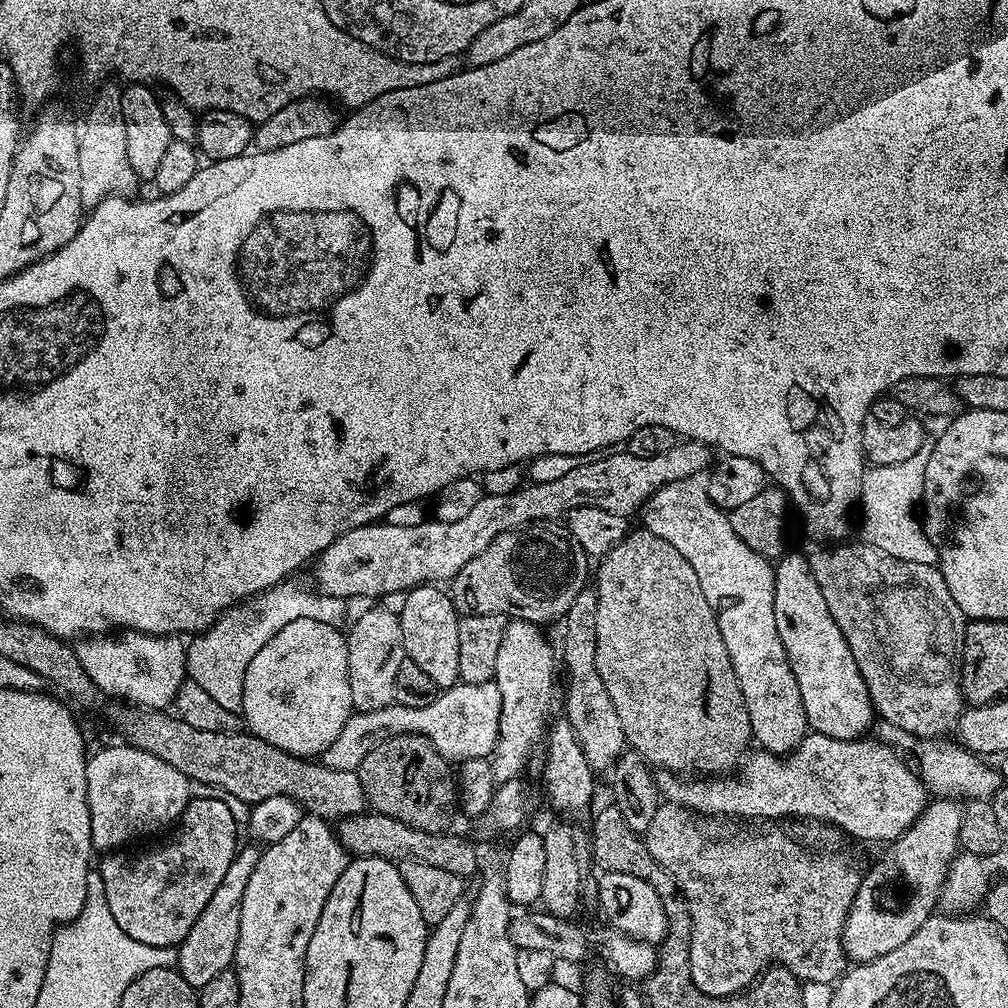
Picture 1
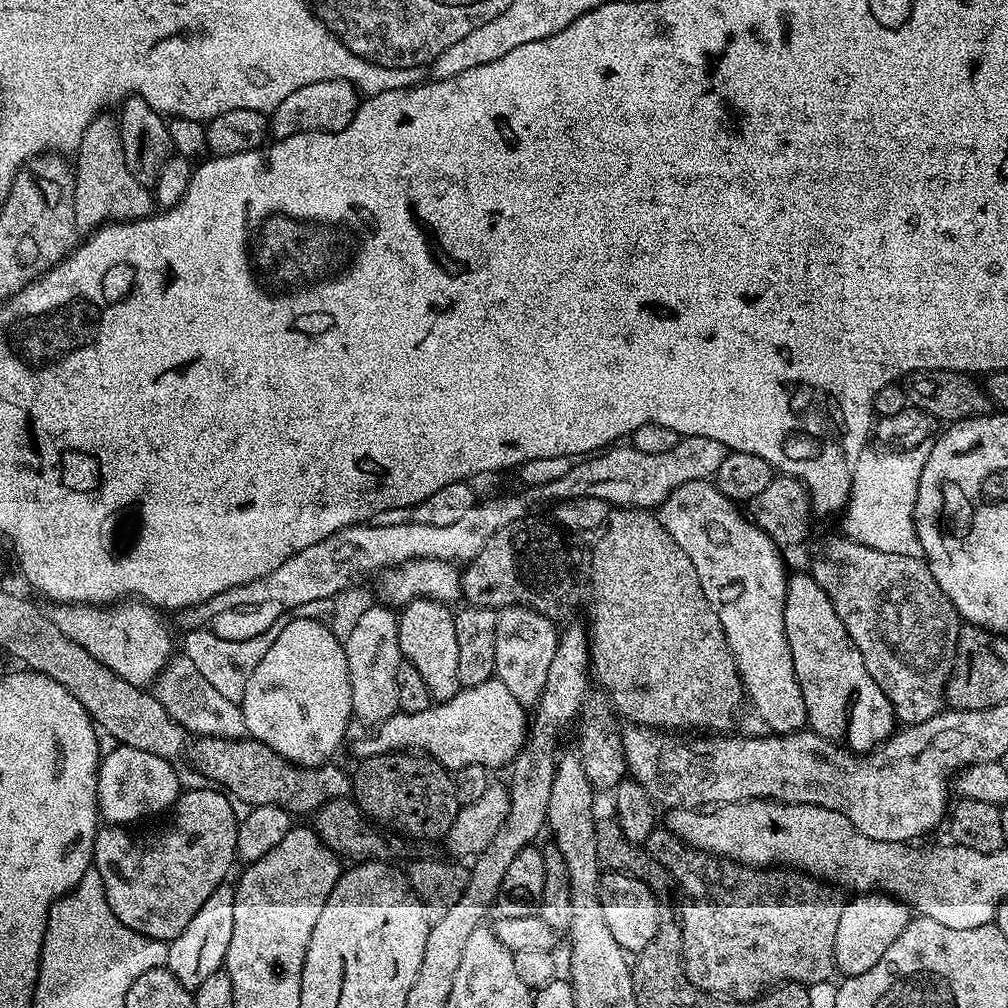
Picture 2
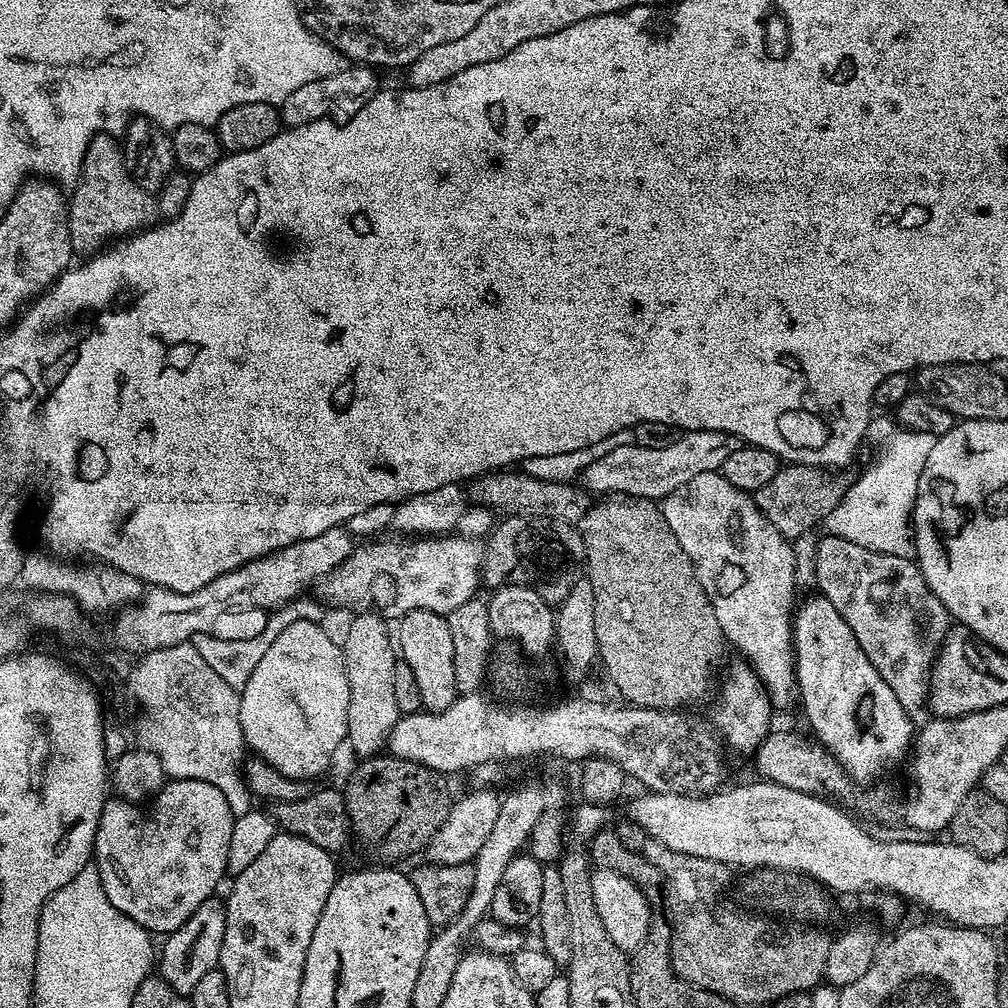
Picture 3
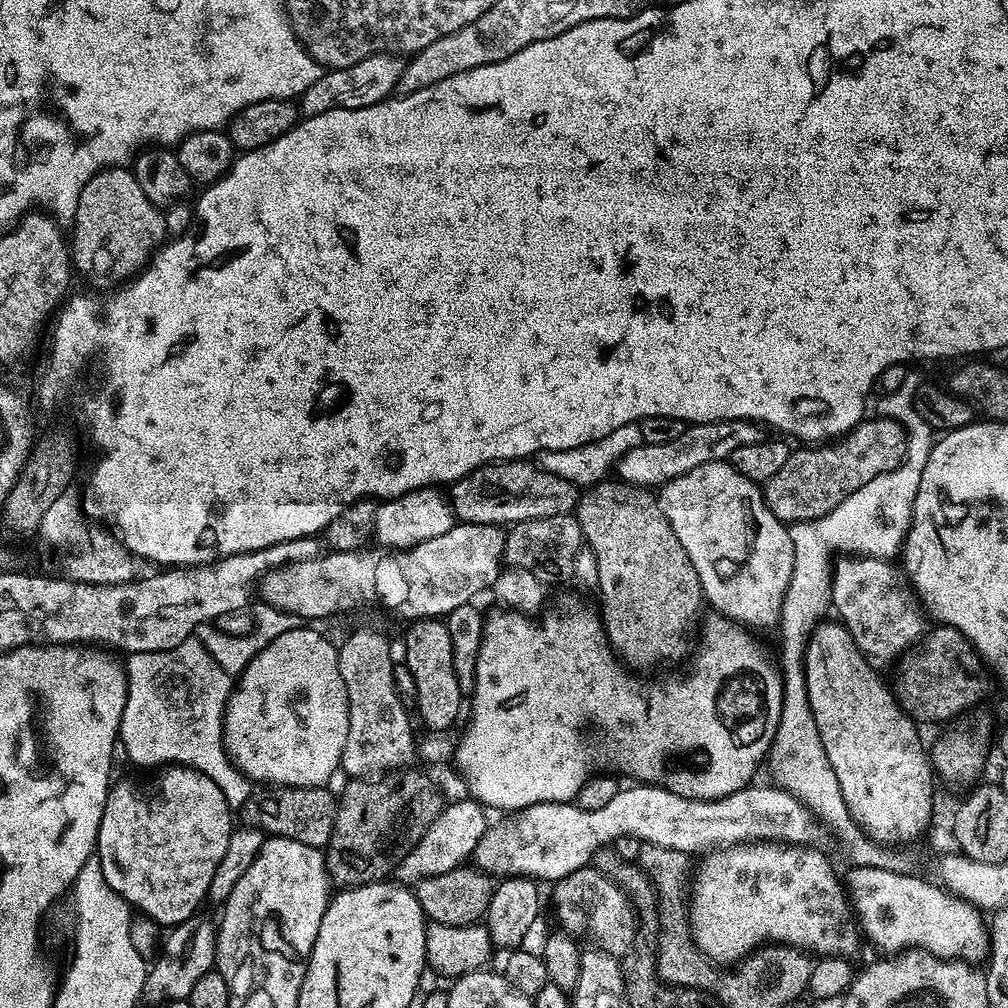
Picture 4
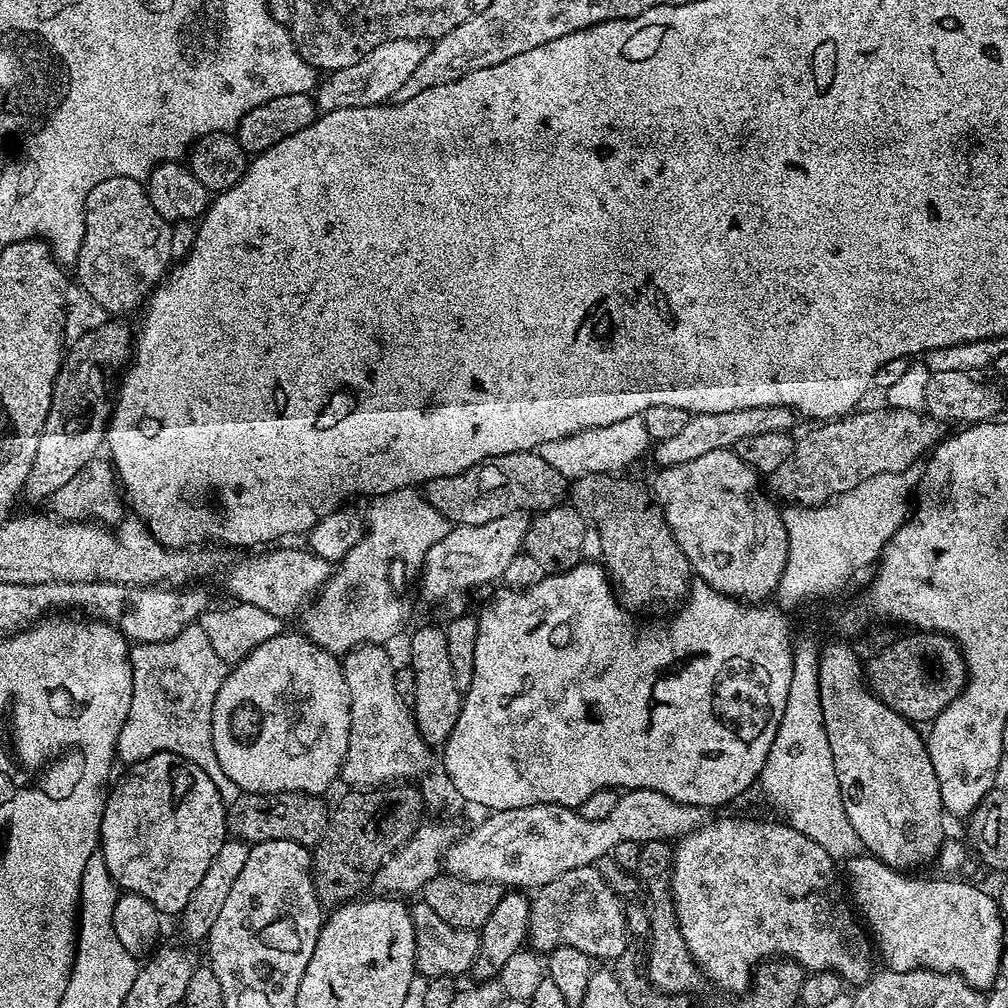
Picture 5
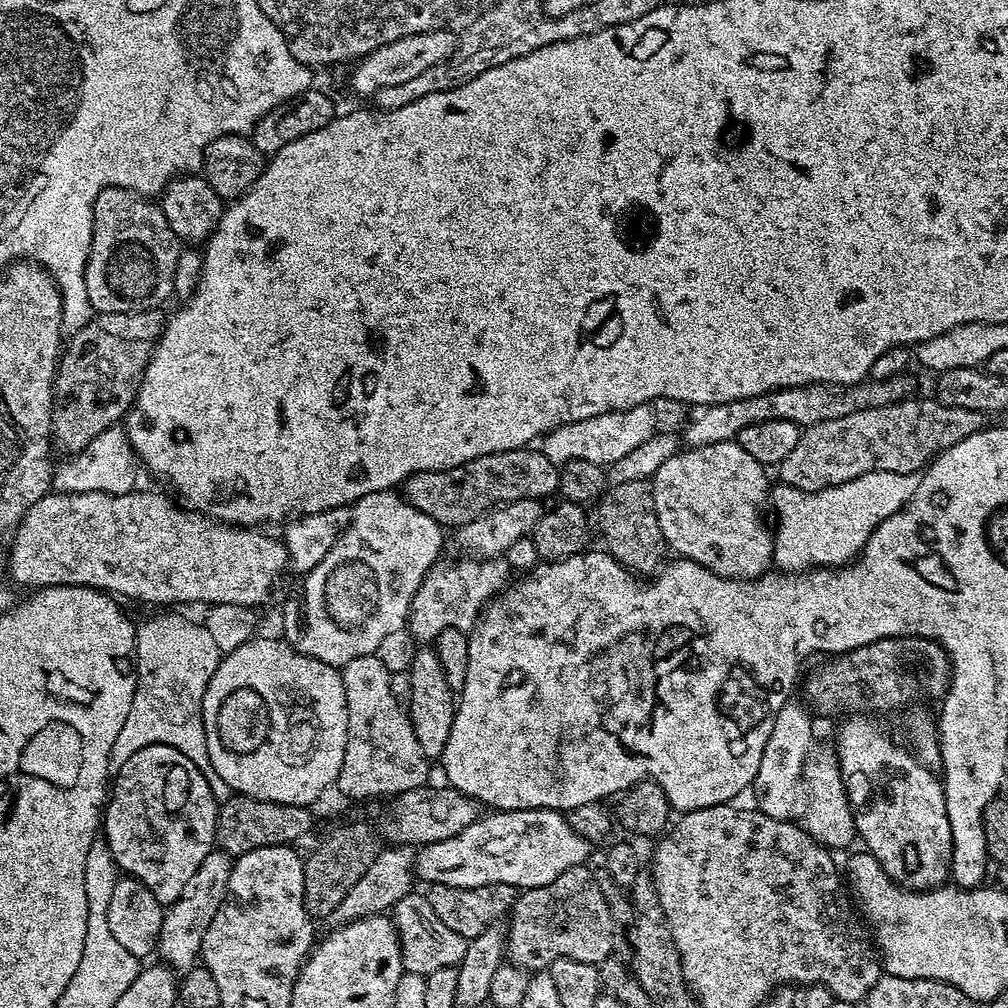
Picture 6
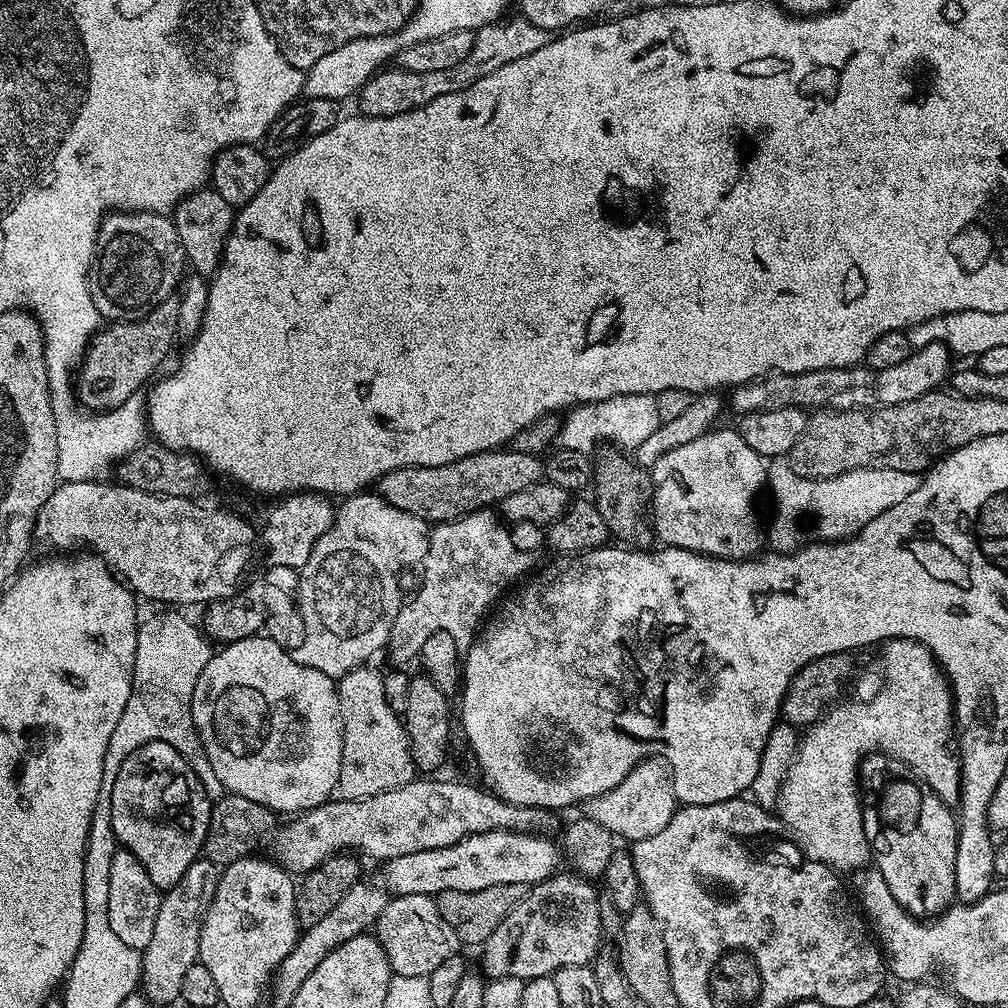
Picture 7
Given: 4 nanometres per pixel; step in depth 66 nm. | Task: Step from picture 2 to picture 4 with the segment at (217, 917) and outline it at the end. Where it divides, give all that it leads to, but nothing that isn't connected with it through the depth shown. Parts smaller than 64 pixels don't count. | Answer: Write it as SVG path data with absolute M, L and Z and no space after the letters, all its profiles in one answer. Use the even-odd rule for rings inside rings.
M197 914L192 919L175 925L168 937L163 937L158 955L151 961L148 977L144 980L143 999L152 1004L163 1005L169 1000L187 1000L202 974L213 971L216 962L217 925L203 920Z

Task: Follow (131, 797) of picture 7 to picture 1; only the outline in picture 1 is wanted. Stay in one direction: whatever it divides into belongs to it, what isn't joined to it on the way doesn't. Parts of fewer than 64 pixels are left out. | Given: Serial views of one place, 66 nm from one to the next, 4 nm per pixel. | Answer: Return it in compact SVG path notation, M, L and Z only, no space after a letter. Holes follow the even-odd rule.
M216 794L208 795L212 796L197 795L189 799L179 825L180 833L173 844L160 844L145 852L116 850L101 859L104 861L98 865L98 871L102 886L106 886L106 902L110 902L110 914L114 914L114 922L118 922L118 926L122 926L122 930L126 930L134 942L146 942L146 946L176 948L186 938L186 934L190 934L194 922L198 922L202 910L206 910L206 902L210 902L226 870L230 870L230 862L234 862L238 851L238 825L226 800Z

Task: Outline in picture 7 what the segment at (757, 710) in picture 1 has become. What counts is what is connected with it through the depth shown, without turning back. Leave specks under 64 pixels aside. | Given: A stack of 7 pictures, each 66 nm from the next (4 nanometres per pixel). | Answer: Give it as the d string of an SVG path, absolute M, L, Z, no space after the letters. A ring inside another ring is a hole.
M735 427L718 428L673 448L651 467L652 527L655 539L660 539L661 545L685 548L703 556L717 556L719 560L747 560L761 551L762 524L760 528L760 520L756 517L756 495L766 484L766 460L742 442Z

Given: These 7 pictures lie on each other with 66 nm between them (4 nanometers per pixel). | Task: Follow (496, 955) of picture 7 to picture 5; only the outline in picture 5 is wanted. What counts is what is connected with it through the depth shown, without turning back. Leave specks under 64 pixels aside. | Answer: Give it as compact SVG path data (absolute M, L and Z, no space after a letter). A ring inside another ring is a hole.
M587 864L566 870L566 874L558 874L558 878L535 889L530 900L527 943L540 954L568 946L582 950L582 954L592 957L593 961L614 962L630 948L624 905L614 890L602 882L602 874L598 874L595 866Z

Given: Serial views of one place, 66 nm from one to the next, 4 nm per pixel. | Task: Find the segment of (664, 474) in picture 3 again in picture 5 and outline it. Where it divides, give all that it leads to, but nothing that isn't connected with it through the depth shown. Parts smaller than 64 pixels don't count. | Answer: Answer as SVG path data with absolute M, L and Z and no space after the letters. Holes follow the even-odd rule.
M758 406L750 410L726 410L726 414L698 412L689 415L686 427L676 437L666 438L666 442L656 444L651 449L650 456L657 460L660 468L678 466L682 462L694 462L694 458L702 458L702 454L710 454L710 450L735 449L740 439L751 438L754 434L788 432L795 420L798 420L797 413L790 408L778 406Z

